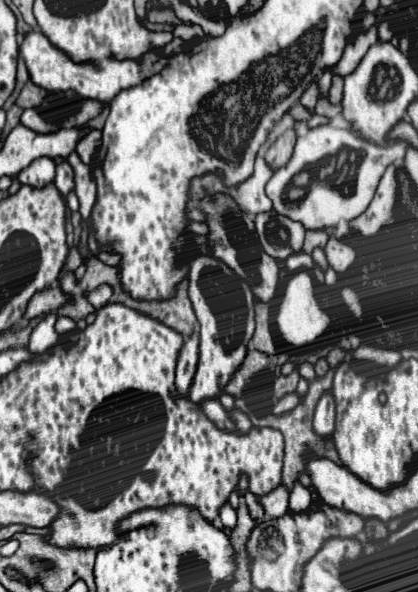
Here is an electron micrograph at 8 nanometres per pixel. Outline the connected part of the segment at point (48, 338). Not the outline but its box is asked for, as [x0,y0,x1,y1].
[28,312,58,354]

